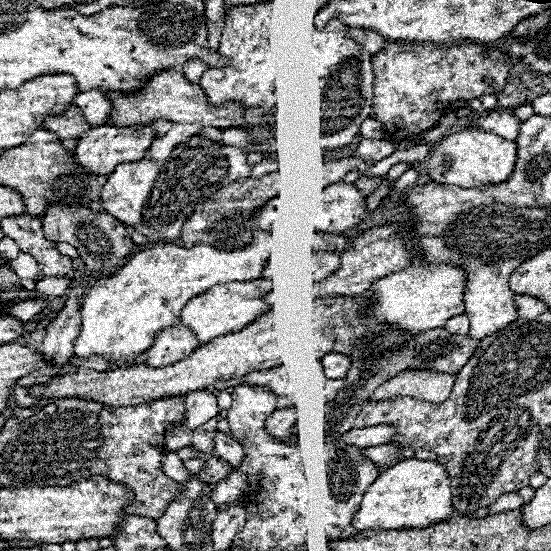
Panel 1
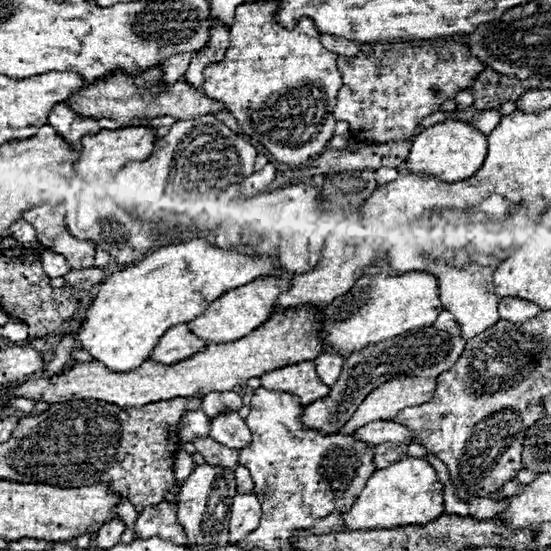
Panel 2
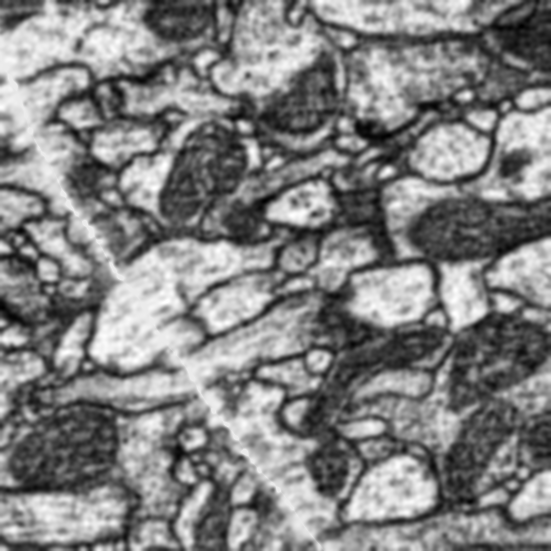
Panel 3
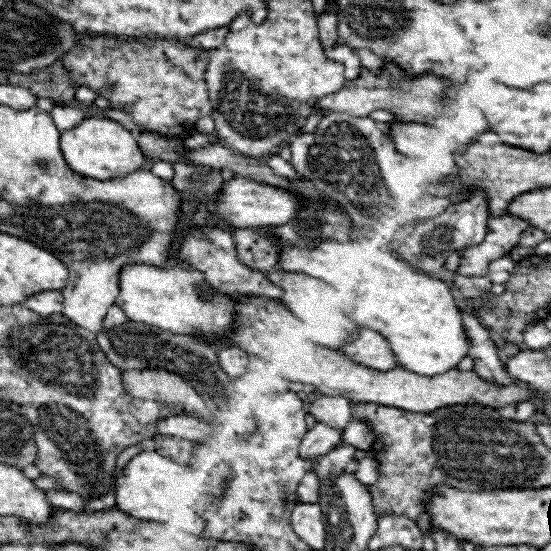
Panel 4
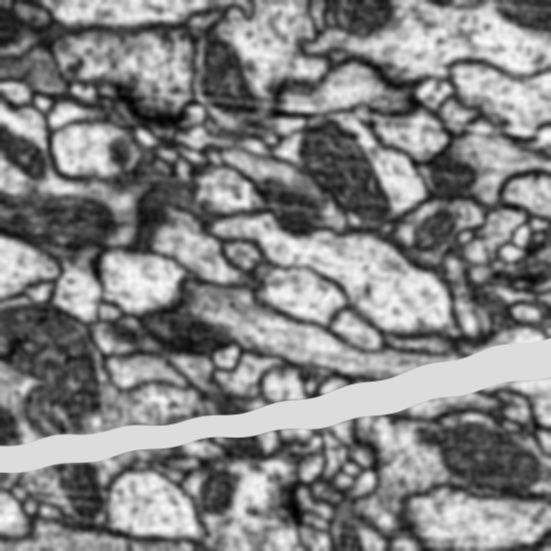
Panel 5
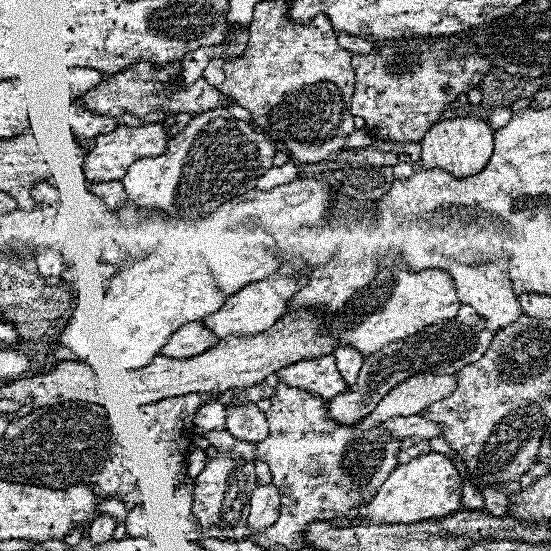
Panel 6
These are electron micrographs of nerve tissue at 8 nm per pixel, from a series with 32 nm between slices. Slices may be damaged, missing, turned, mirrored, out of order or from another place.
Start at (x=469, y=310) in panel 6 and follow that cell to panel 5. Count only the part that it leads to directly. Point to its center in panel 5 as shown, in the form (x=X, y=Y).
(x=109, y=313)

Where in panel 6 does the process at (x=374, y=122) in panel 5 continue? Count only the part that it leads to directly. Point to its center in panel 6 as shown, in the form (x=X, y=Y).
(x=113, y=155)

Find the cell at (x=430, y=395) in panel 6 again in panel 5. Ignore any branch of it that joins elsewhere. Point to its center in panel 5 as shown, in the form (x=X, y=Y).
(x=125, y=373)

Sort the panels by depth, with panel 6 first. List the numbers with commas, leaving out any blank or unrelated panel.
6, 2, 4, 3, 1, 5

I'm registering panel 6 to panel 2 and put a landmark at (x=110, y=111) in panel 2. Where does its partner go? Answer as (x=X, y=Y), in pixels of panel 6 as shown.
(x=130, y=108)

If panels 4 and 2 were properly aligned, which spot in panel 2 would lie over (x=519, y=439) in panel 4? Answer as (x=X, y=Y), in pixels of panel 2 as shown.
(x=34, y=434)

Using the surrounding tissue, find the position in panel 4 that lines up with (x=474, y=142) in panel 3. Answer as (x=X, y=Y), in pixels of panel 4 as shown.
(x=76, y=142)

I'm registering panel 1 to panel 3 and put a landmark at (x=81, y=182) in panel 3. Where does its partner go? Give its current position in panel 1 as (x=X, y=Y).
(x=64, y=189)

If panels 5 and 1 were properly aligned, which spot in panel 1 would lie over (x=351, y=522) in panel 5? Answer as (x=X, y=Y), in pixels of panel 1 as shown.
(x=192, y=506)

